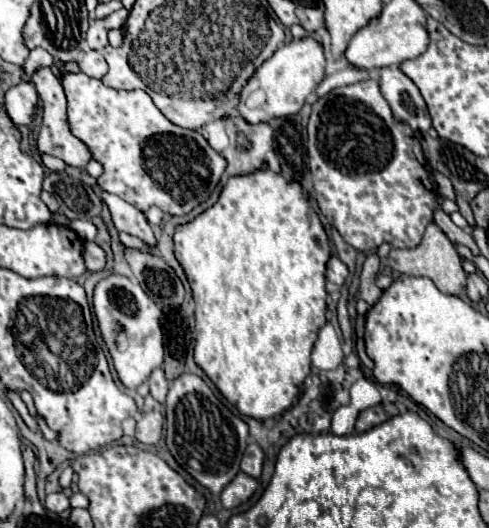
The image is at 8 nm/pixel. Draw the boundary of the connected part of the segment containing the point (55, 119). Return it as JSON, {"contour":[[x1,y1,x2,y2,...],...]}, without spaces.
{"contour":[[39,69,33,73,31,79,37,87,41,101,43,101,43,125,41,125,39,139,37,139,39,155,43,155,43,153,55,155,55,157,63,159,67,165,85,167,91,159,91,151,87,151,87,145,81,139,75,139,75,135,71,135,71,129,67,127,67,101,65,101,65,93,63,93,61,83,51,73,51,69]]}

